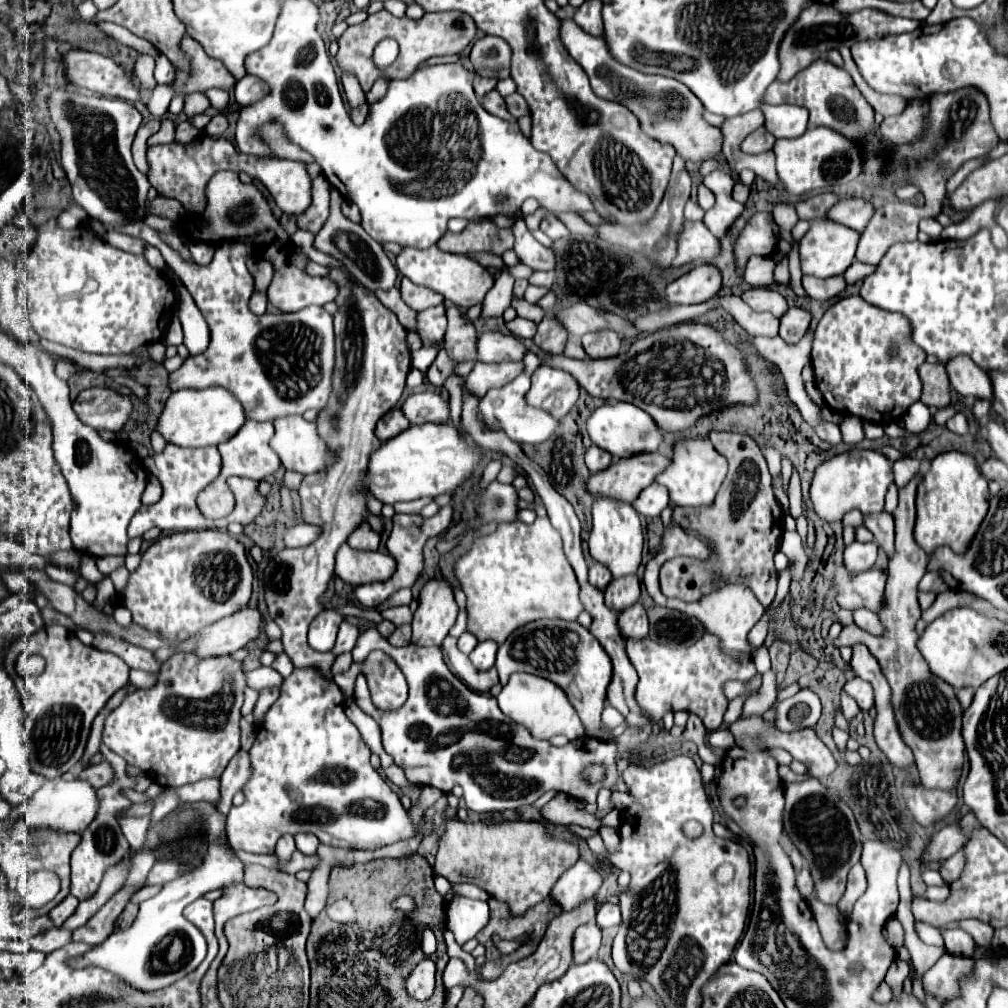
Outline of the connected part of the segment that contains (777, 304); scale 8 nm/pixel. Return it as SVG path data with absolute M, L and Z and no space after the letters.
M747 289L741 299L753 309L753 311L769 311L775 317L785 315L787 307L787 299L773 289Z

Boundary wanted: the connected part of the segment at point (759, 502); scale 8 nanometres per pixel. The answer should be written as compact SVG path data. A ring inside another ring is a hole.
M711 431L709 439L715 449L727 457L729 473L711 505L675 507L673 519L681 527L695 529L707 539L711 539L713 551L717 555L717 561L723 565L727 579L749 585L759 603L763 607L769 607L777 589L777 571L773 567L775 539L779 549L781 535L777 533L783 531L781 521L785 519L785 513L771 491L771 475L765 457L759 445L749 435L739 435L731 431ZM773 513L777 515L777 523Z

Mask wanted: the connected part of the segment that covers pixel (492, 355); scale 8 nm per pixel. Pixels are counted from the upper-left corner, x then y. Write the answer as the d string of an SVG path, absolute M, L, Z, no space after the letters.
M483 333L477 341L477 361L503 363L503 361L523 361L527 347L515 335L503 333Z

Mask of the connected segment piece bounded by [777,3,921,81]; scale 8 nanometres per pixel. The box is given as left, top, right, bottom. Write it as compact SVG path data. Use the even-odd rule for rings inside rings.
M811 5L803 13L799 13L799 19L795 19L795 27L789 27L787 35L783 35L783 43L779 43L779 61L781 69L777 75L777 81L789 81L793 75L797 75L801 69L805 69L811 61L819 59L817 55L825 55L833 47L847 45L851 47L857 41L863 39L875 39L883 35L897 35L897 33L911 33L919 27L919 21L893 17L877 9L863 9L857 13L851 13L849 17L843 17L833 5Z

